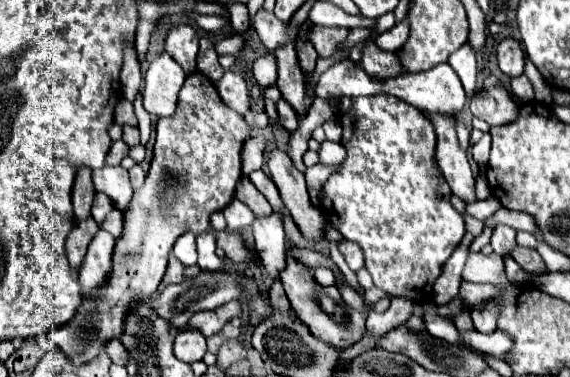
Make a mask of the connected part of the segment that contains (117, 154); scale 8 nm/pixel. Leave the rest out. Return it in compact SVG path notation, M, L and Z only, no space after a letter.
M120 139L120 141L116 141L114 145L112 145L112 149L110 149L110 153L108 153L108 165L118 165L126 155L130 153L130 147Z

